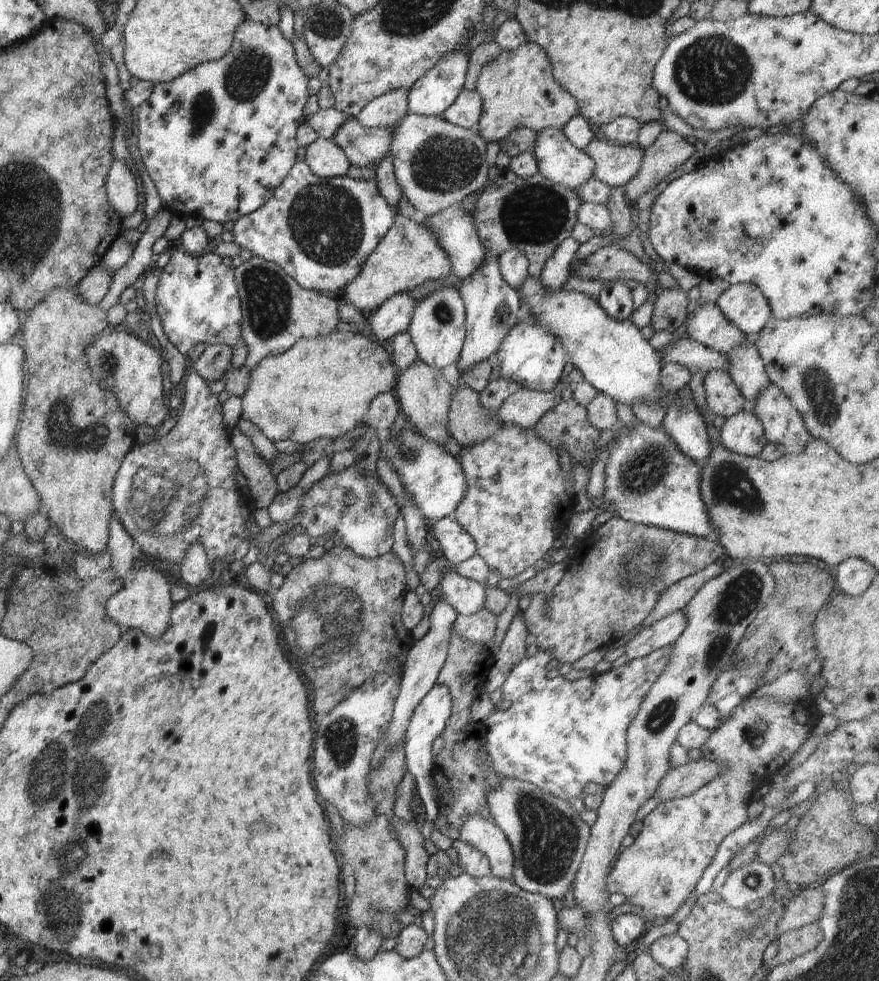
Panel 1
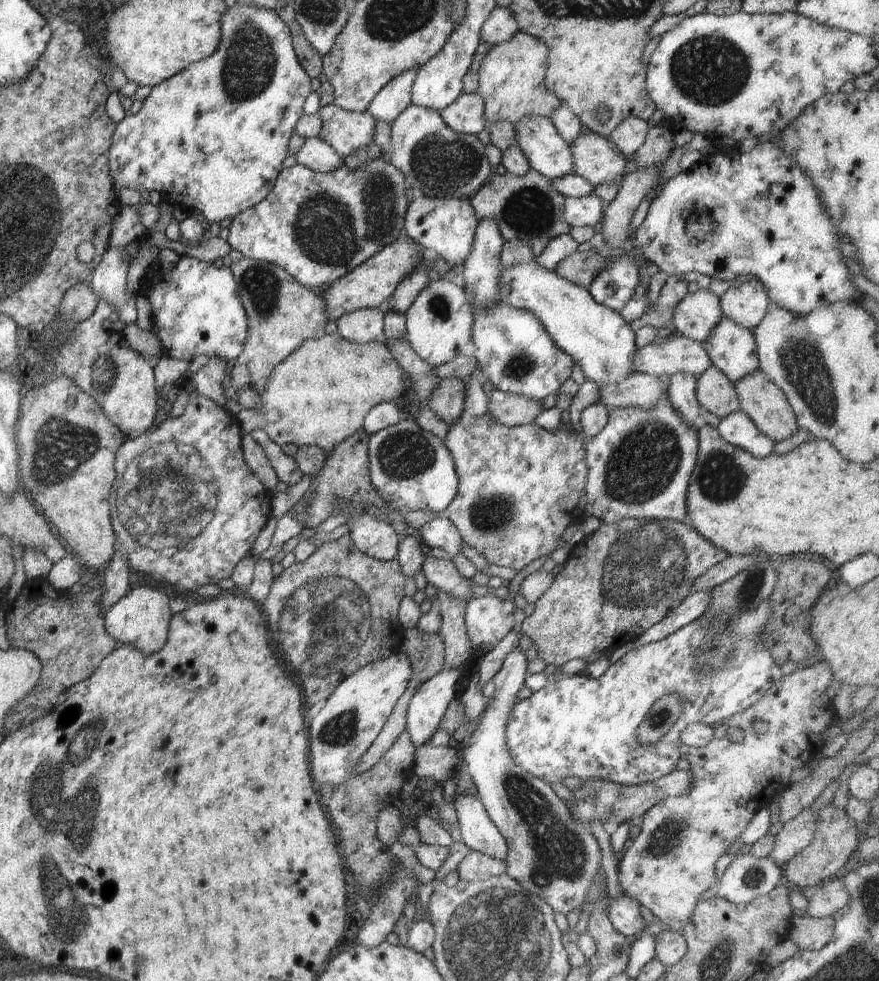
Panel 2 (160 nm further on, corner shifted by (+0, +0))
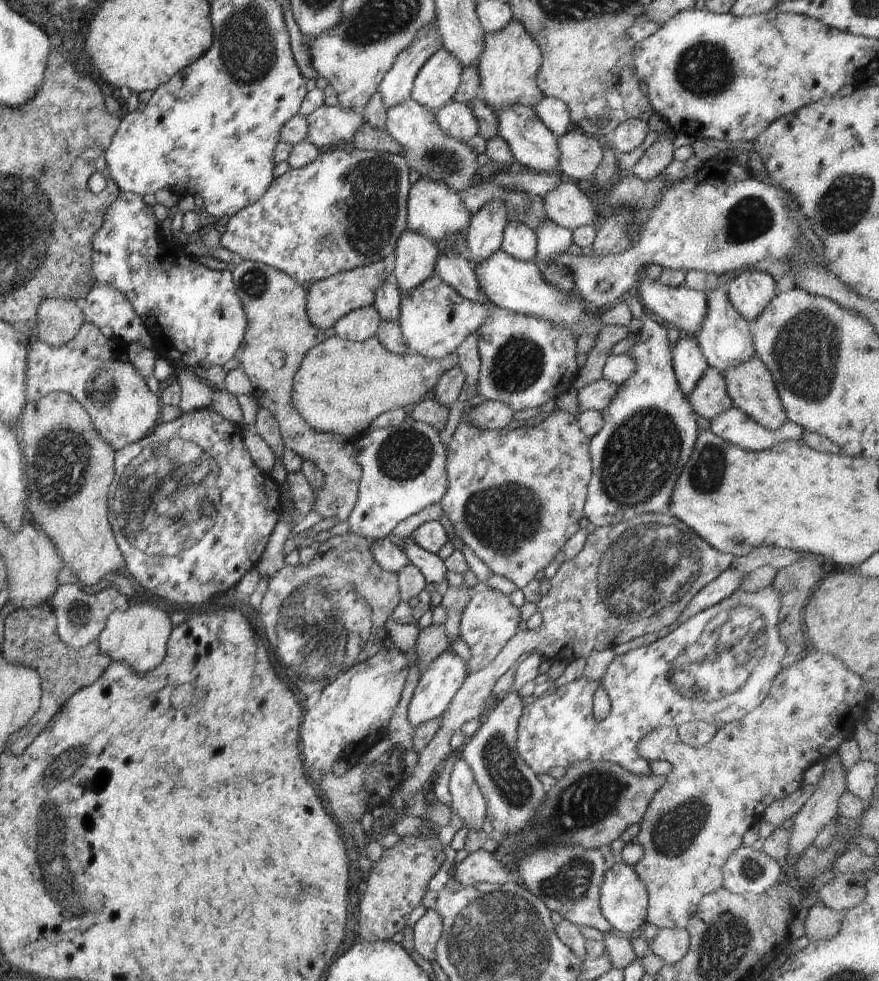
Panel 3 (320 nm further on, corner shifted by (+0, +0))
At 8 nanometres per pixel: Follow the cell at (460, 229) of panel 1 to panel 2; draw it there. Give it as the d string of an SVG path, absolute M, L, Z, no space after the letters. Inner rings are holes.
M417 194L414 200L409 202L406 211L404 234L410 236L429 254L439 254L452 266L456 266L459 262L464 262L471 253L478 223L475 209L467 199L427 197Z

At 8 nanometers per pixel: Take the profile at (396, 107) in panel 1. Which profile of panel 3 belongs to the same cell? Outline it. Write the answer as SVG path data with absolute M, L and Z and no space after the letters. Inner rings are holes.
M436 18L436 23L419 30L413 41L398 54L390 70L388 70L380 81L378 92L382 95L386 108L389 109L391 106L411 98L414 79L418 76L418 71L433 54L436 54L442 48L443 44L441 43L441 34L439 33Z

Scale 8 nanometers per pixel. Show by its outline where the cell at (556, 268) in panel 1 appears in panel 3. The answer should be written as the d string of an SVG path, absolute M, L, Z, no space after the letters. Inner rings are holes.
M546 218L535 230L535 235L537 236L537 256L545 264L550 264L547 260L552 255L567 252L569 246L573 243L574 233Z

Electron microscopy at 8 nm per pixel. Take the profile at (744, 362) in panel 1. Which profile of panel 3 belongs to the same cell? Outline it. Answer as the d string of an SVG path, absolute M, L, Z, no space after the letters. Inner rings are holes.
M726 284L721 287L708 289L705 293L708 301L708 308L700 330L694 336L698 341L703 357L708 361L710 367L722 372L724 369L742 364L755 355L753 334L748 322L729 301Z

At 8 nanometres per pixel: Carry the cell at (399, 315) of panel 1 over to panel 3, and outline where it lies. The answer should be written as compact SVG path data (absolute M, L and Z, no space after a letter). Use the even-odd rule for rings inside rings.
M407 226L397 240L391 270L392 278L402 295L435 274L438 252L433 240Z

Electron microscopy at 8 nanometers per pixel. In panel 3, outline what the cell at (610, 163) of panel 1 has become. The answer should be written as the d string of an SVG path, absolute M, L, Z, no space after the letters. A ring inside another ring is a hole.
M570 130L557 137L557 143L560 151L557 171L561 176L579 185L592 181L604 156L603 146L597 137Z

